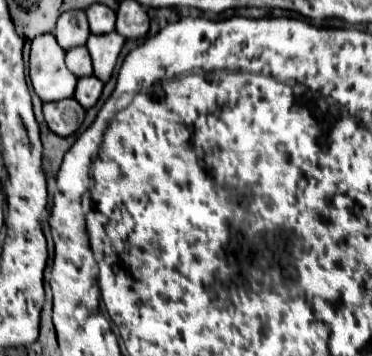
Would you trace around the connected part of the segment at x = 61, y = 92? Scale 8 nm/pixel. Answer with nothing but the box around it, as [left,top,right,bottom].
[29,33,77,103]

